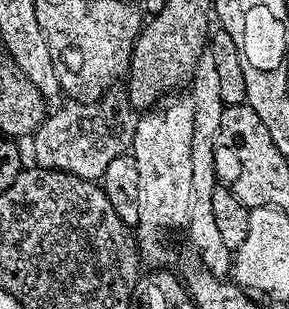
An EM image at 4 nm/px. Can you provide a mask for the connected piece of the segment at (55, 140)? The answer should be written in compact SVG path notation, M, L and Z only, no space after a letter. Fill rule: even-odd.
M127 105L121 106L107 117L94 115L88 128L84 129L70 128L64 122L49 121L35 139L36 147L32 150L33 156L36 157L35 165L46 170L60 170L76 175L84 181L96 182L103 179L107 165L115 157L129 153L133 144L135 117Z

